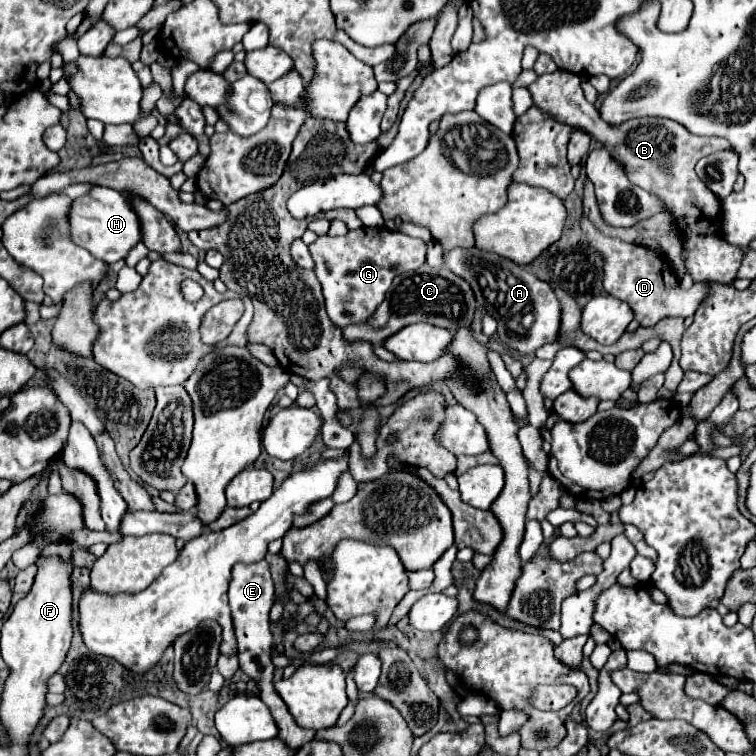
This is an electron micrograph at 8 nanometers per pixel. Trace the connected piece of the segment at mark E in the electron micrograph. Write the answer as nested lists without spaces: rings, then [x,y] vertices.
[[[265,559],[257,561],[255,565],[241,563],[241,565],[235,565],[231,573],[233,573],[233,579],[229,585],[229,607],[231,607],[235,637],[239,643],[239,653],[237,653],[239,667],[257,683],[259,697],[271,709],[275,723],[279,727],[279,739],[283,739],[291,749],[299,749],[315,737],[315,729],[303,729],[295,725],[295,719],[287,713],[287,705],[283,703],[279,693],[275,693],[275,685],[273,685],[275,665],[271,661],[273,633],[271,633],[271,623],[269,623],[269,611],[273,607],[273,597],[275,597],[275,583],[271,579],[269,563]]]

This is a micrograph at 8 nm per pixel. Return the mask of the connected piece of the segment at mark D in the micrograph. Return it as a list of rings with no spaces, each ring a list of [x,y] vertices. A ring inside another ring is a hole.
[[[583,215],[581,225],[585,235],[591,241],[591,247],[603,253],[603,261],[605,261],[603,287],[607,289],[609,295],[621,301],[627,301],[631,305],[635,319],[641,323],[641,327],[653,327],[659,323],[659,319],[665,319],[665,317],[689,317],[703,303],[703,299],[707,299],[709,295],[707,283],[701,283],[689,291],[683,291],[665,257],[653,255],[639,245],[627,245],[619,239],[605,237],[601,231],[595,229],[595,225],[587,219],[587,215]]]

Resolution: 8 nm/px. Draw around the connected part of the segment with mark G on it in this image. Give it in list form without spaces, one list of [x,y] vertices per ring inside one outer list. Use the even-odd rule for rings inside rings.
[[[385,227],[349,229],[343,237],[321,235],[309,245],[315,261],[315,275],[323,287],[327,315],[335,327],[345,329],[353,323],[367,321],[381,305],[395,275],[419,269],[425,263],[425,241],[413,239]]]

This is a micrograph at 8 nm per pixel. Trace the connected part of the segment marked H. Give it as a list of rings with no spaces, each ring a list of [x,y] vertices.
[[[97,185],[91,189],[89,195],[75,199],[69,221],[73,241],[109,265],[125,259],[127,253],[141,241],[141,225],[131,199],[109,187]]]

